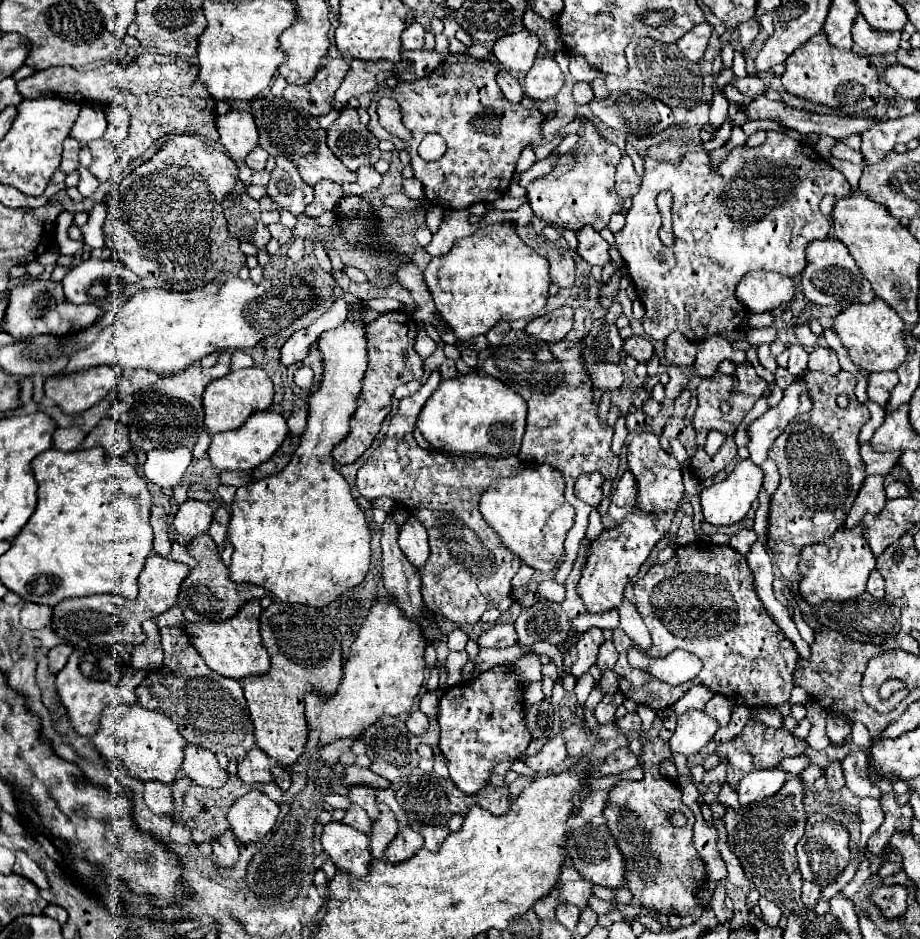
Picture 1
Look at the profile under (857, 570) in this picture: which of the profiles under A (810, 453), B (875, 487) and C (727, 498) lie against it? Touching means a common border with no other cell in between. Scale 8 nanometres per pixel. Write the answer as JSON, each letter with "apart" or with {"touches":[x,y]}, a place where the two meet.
{"A":{"touches":[809,544]},"B":{"touches":[850,527]},"C":"apart"}

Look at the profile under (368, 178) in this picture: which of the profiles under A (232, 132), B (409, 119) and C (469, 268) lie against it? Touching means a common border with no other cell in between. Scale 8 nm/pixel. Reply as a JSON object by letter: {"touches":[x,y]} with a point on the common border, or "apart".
{"A":"apart","B":"apart","C":"apart"}

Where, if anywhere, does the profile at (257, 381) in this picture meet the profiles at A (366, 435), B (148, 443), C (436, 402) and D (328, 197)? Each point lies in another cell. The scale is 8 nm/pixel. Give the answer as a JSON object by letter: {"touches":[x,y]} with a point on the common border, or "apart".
{"A":"apart","B":{"touches":[203,394]},"C":"apart","D":"apart"}

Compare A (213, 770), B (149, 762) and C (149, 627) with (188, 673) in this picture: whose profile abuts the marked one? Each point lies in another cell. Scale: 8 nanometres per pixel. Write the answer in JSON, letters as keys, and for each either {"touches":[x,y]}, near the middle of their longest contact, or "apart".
{"A":{"touches":[203,747]},"B":{"touches":[167,717]},"C":{"touches":[162,652]}}

